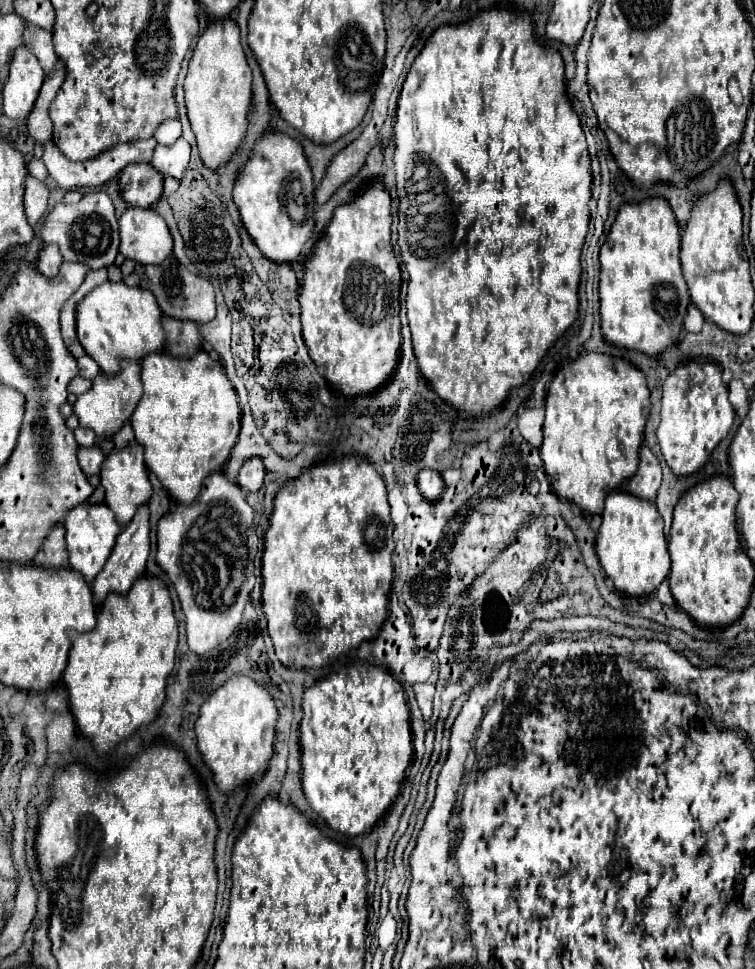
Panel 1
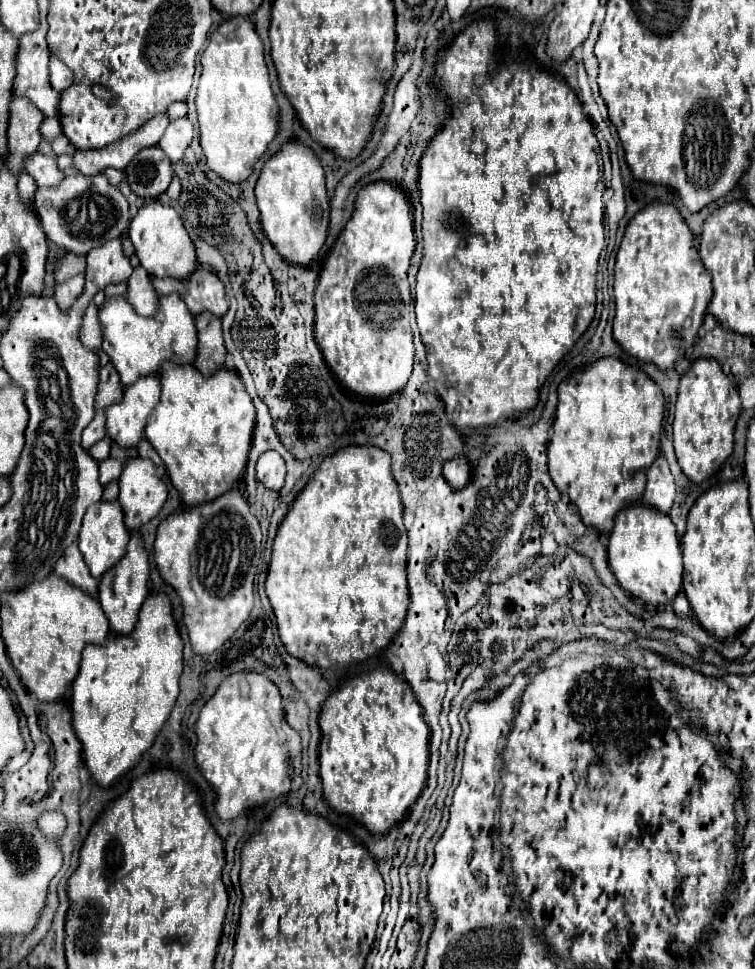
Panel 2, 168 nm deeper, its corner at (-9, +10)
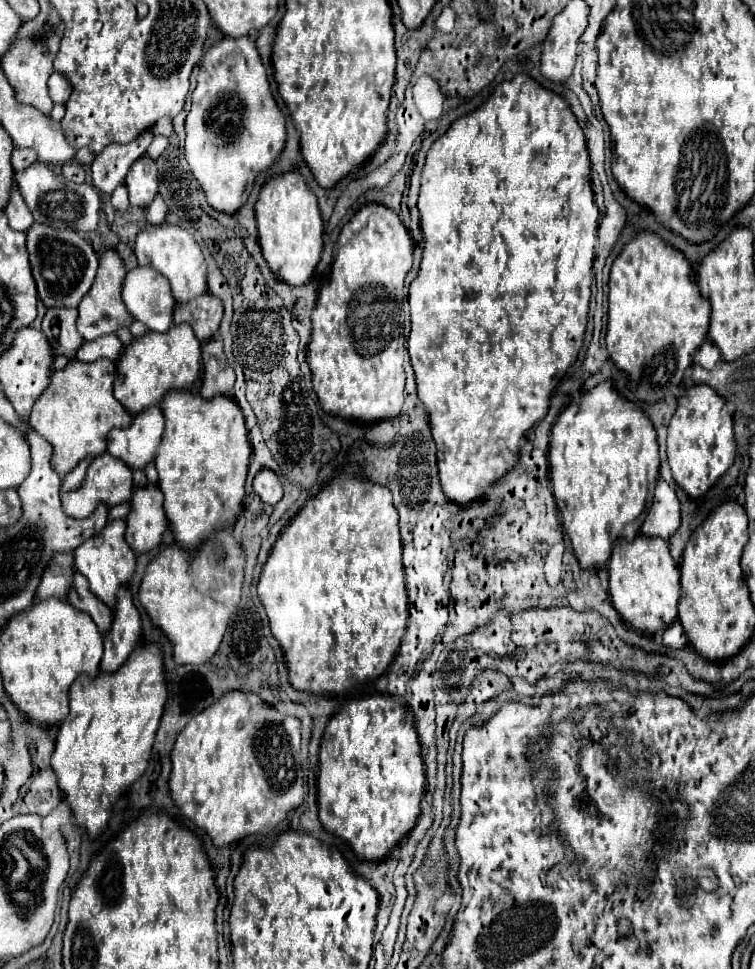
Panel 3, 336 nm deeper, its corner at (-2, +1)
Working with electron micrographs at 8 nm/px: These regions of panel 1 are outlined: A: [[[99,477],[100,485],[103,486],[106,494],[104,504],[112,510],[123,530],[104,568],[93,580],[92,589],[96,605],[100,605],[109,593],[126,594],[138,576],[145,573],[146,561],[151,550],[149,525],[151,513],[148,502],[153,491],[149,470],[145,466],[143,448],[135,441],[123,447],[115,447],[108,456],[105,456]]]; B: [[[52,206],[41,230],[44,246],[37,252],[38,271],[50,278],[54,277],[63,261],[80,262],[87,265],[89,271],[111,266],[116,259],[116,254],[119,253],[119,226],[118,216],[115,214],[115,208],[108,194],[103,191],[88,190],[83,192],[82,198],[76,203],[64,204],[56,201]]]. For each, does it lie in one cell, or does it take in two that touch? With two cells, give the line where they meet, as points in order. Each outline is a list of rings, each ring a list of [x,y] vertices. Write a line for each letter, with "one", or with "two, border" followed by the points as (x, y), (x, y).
A: two, border (147, 503), (145, 502), (123, 527)
B: two, border (44, 243), (52, 243), (64, 260)

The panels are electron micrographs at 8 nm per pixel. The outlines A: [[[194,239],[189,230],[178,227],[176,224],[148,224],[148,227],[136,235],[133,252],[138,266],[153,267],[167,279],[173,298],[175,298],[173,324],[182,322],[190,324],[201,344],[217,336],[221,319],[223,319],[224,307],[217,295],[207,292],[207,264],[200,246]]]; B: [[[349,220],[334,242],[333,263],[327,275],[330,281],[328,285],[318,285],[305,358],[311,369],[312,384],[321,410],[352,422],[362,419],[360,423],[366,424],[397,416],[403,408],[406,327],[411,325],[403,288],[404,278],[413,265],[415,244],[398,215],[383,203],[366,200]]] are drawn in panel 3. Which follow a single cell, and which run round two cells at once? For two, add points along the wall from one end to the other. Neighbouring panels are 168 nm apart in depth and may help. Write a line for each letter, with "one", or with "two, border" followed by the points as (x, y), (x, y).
A: two, border (206, 292), (202, 292), (187, 301), (175, 300)
B: one

